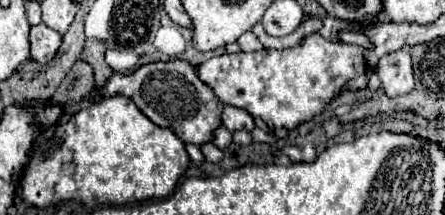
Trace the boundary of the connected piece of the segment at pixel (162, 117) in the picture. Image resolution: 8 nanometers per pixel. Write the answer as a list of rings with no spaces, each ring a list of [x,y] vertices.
[[[157,61],[141,65],[137,71],[129,75],[113,73],[103,87],[91,91],[93,95],[101,95],[103,99],[123,95],[129,97],[145,117],[149,117],[155,125],[171,129],[183,143],[203,145],[211,139],[211,131],[221,125],[219,99],[215,93],[197,77],[197,71],[187,61]]]

